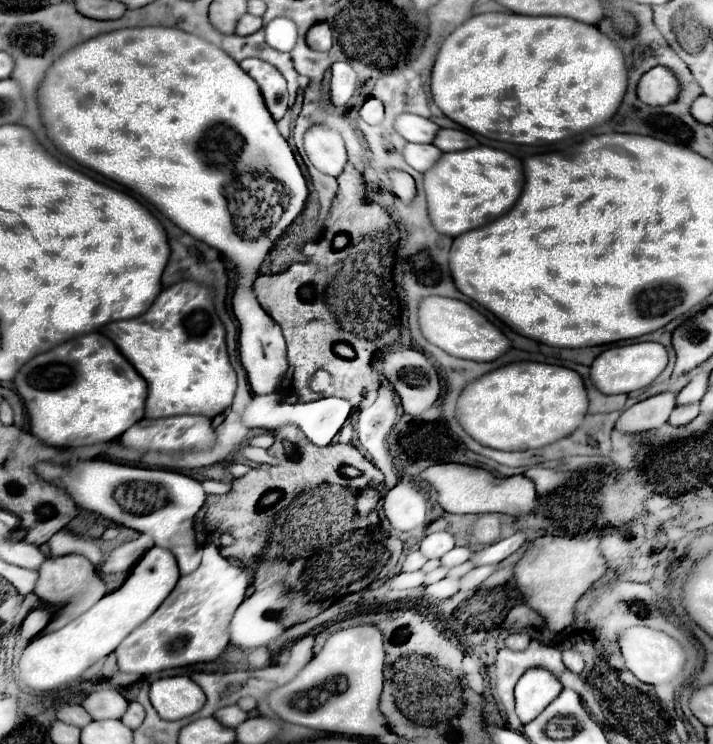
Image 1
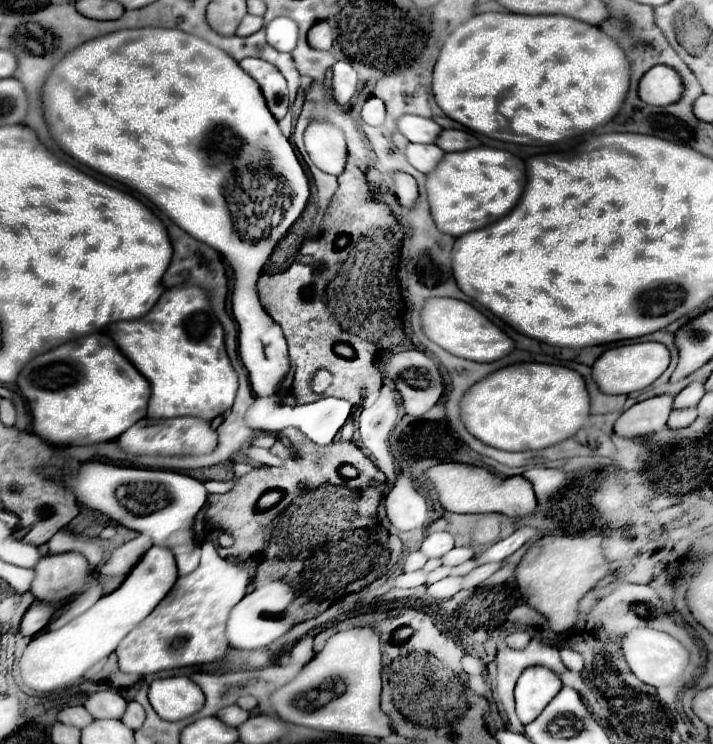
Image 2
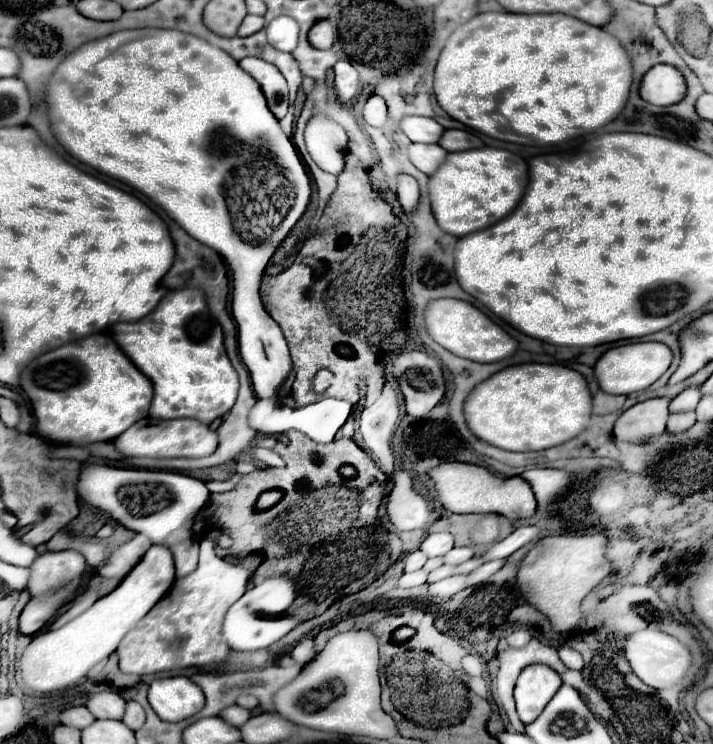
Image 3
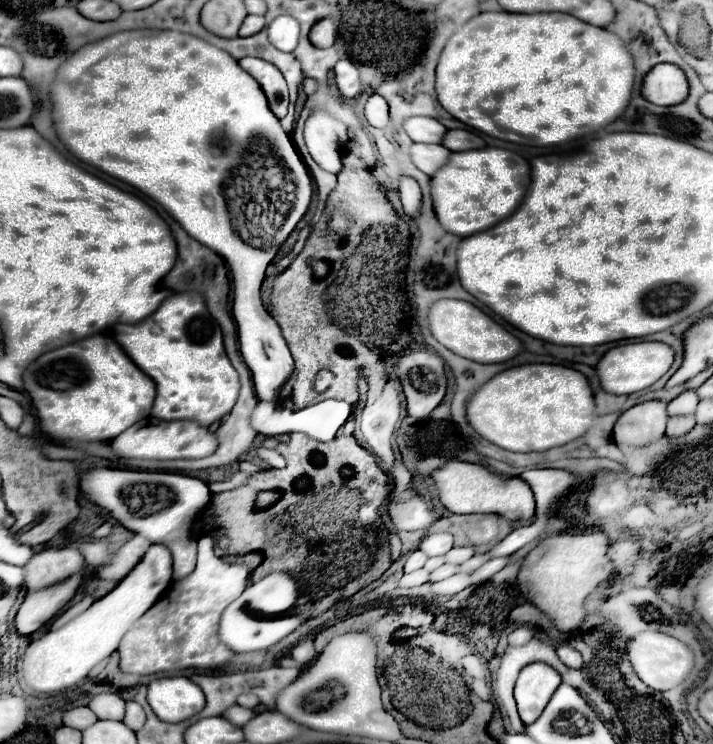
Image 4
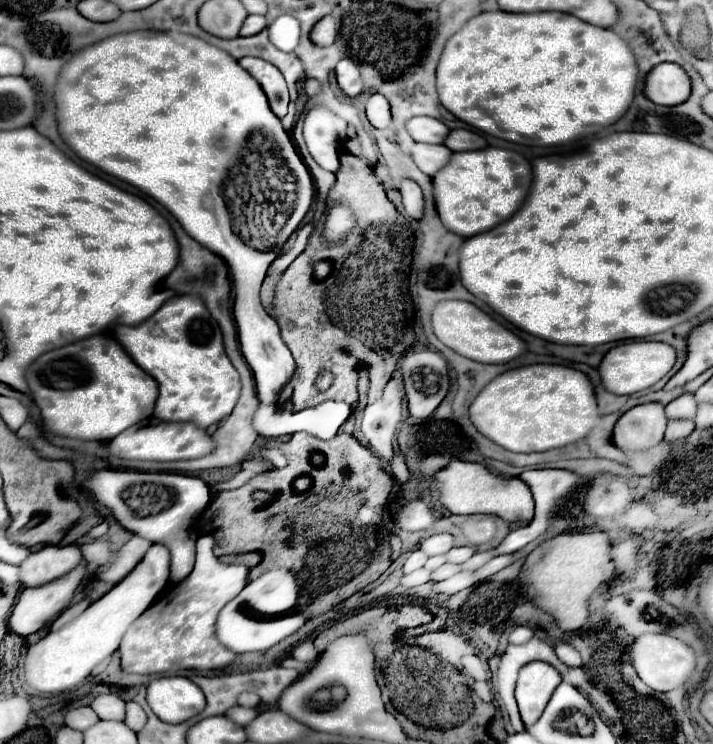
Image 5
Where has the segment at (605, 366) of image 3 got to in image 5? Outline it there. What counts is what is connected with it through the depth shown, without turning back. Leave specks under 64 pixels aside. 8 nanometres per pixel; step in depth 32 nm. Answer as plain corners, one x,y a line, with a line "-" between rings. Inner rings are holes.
628,342
612,348
598,366
602,384
612,394
634,394
650,388
670,372
676,362
676,350
664,342

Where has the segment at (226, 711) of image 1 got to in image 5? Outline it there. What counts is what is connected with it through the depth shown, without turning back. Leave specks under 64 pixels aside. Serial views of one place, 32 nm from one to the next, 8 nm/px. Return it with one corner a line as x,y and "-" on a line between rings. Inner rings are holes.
234,706
234,708
230,708
230,710
226,712
226,716
232,718
232,720
234,720
236,724
240,724
240,726
250,724
250,720
254,720
256,714
258,714
256,708
244,708
244,706

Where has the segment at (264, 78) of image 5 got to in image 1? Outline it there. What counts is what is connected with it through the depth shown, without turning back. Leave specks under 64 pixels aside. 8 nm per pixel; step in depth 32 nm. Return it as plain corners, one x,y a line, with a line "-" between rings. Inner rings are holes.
246,58
240,62
240,66
258,82
272,118
280,120
288,110
288,90
284,76
272,64
258,58

